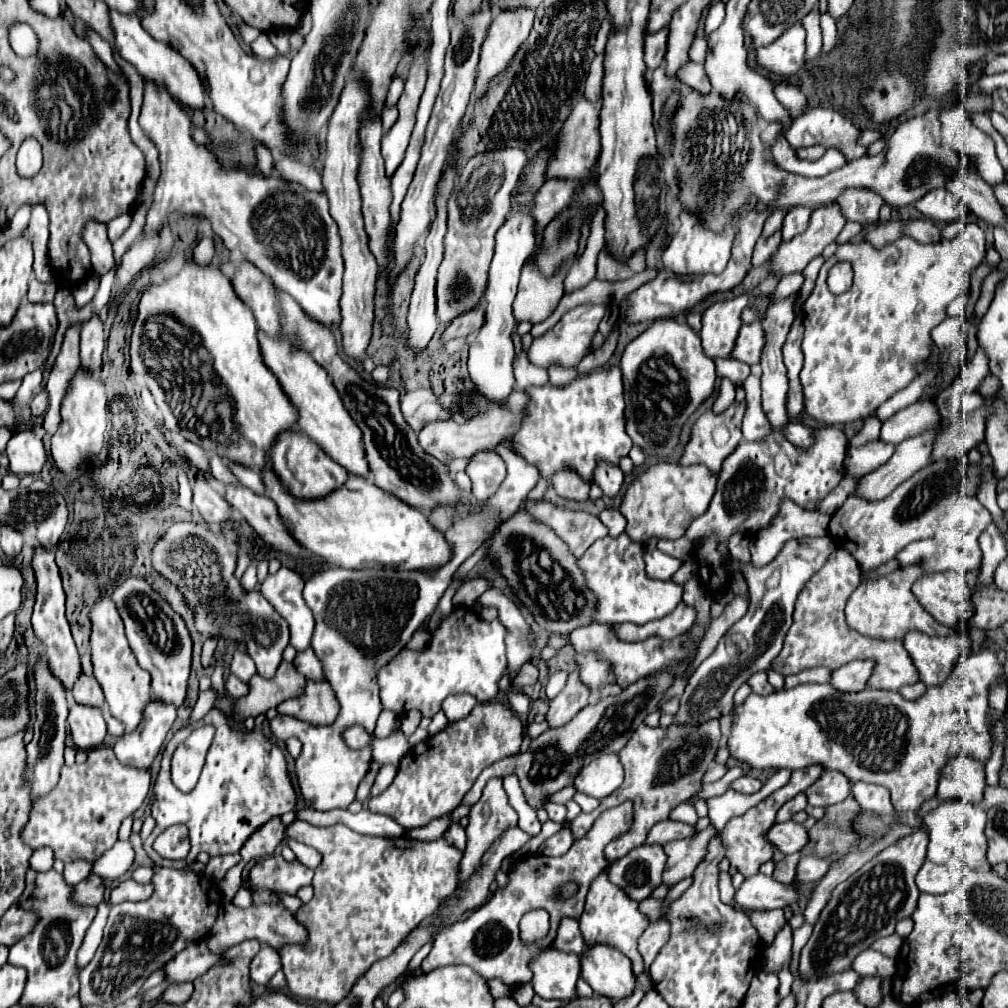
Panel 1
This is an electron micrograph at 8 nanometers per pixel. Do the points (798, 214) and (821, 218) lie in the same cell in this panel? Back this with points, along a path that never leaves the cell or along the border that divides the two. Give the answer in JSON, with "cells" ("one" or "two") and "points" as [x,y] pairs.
{"cells":"two","points":[[783,242],[791,241],[796,235],[801,235],[808,229],[813,210]]}

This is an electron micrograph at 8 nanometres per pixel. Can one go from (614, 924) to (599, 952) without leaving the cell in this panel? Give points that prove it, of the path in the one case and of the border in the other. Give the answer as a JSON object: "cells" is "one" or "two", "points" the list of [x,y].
{"cells":"two","points":[[585,944],[607,943],[617,947],[624,955],[630,958],[633,972],[637,978]]}

